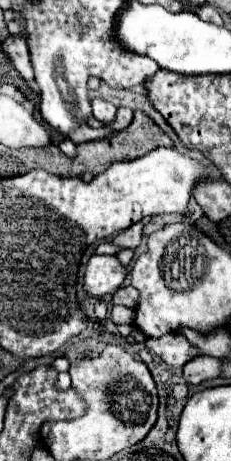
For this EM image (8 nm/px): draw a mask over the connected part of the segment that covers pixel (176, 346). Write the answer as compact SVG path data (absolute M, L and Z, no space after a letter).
M167 333L159 339L149 339L145 345L173 369L183 367L197 355L197 349L193 345L185 345L185 337L181 333Z

